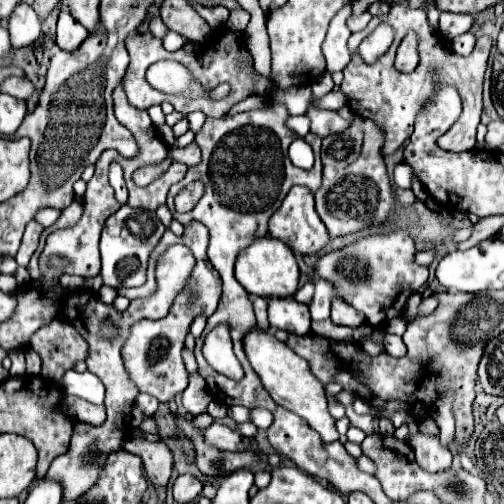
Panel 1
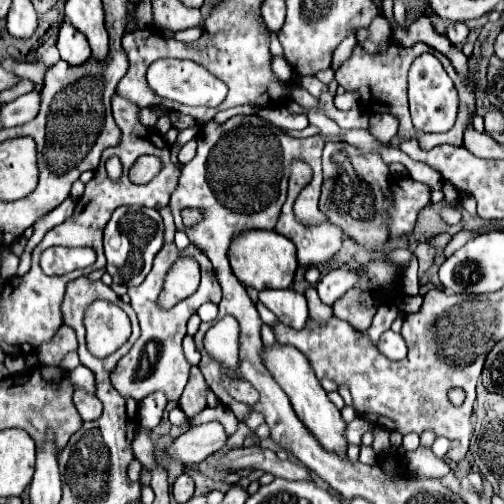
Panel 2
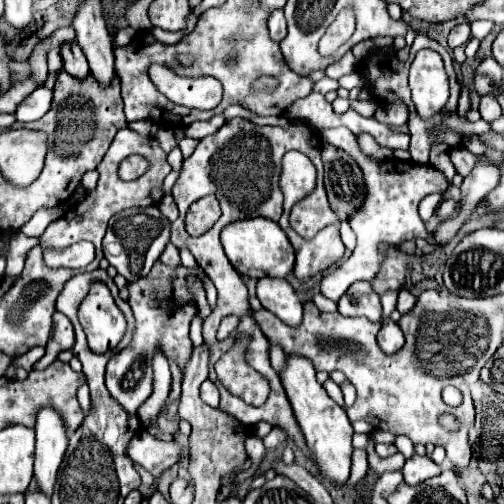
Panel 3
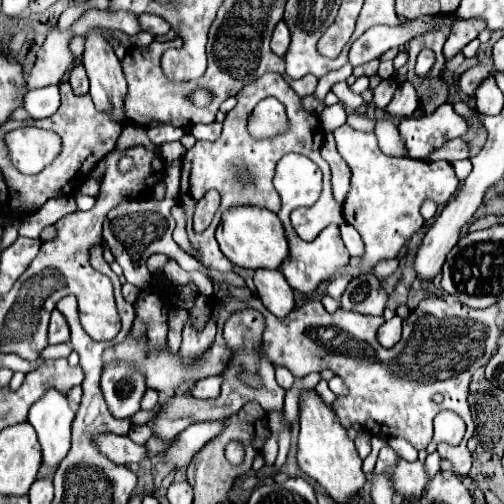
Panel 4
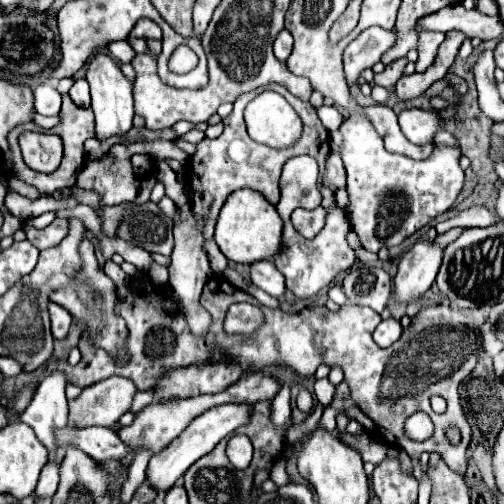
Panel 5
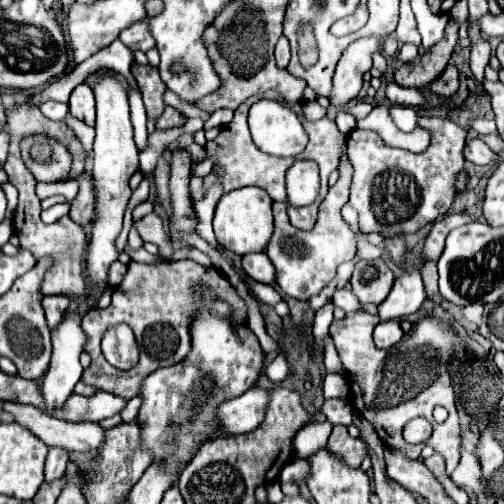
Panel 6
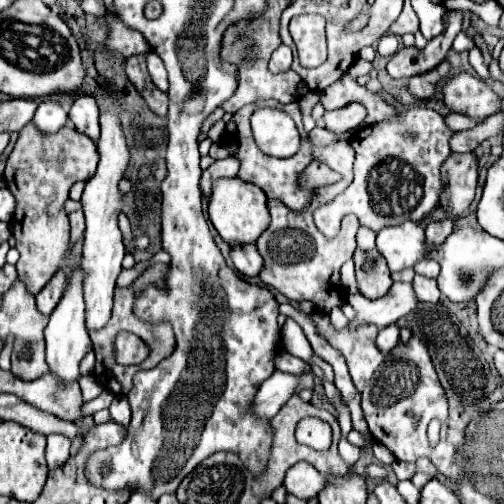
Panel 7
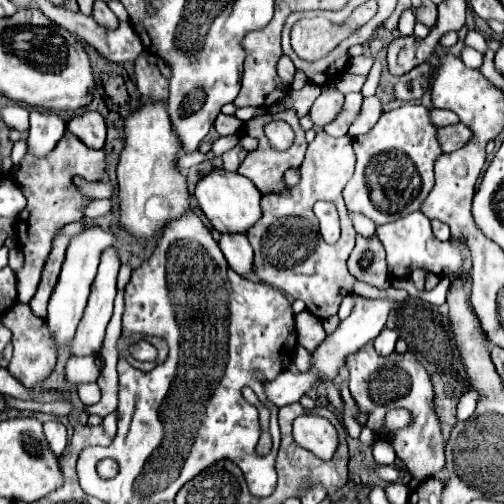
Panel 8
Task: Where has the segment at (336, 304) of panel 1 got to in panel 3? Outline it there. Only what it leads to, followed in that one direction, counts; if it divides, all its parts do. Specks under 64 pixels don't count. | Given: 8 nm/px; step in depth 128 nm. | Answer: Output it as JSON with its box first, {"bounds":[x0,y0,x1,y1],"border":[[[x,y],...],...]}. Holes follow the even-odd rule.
{"bounds":[338,282,382,322],"border":[[[370,282],[352,284],[338,302],[342,316],[364,316],[370,322],[378,322],[382,314],[380,296],[370,288]]]}

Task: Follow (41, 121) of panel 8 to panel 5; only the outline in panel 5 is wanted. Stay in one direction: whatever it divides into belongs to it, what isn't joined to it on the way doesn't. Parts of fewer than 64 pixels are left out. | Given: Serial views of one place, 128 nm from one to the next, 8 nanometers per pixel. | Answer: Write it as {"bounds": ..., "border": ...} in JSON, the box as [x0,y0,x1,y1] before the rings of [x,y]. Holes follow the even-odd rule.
{"bounds":[34,84,62,116],"border":[[[40,84],[34,90],[34,108],[42,116],[58,116],[62,104],[62,96],[50,84]]]}

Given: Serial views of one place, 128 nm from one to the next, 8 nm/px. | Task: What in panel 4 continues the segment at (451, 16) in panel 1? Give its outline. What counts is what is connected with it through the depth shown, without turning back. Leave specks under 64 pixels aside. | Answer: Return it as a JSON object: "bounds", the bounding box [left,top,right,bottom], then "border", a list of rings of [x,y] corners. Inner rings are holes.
{"bounds":[444,18,484,58],"border":[[[471,18],[470,20],[456,20],[452,26],[452,32],[444,44],[444,56],[452,58],[456,56],[468,42],[472,42],[482,30],[484,30],[484,22]]]}

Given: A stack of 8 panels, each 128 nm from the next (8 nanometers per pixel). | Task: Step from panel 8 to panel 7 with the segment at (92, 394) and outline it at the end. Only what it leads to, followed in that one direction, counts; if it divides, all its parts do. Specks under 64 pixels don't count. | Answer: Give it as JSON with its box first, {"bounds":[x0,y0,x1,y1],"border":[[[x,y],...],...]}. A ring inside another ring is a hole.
{"bounds":[78,376,104,402],"border":[[[82,376],[82,378],[78,380],[78,384],[80,384],[80,388],[82,388],[82,396],[84,396],[86,402],[88,402],[88,400],[94,400],[94,398],[100,396],[100,392],[104,390],[104,386],[102,386],[94,376]]]}

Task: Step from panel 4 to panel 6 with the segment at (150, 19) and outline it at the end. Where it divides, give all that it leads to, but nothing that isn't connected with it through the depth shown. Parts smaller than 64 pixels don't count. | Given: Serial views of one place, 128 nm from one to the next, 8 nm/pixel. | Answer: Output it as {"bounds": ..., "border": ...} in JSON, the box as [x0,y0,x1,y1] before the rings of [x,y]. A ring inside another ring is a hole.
{"bounds":[120,18,156,52],"border":[[[144,18],[144,20],[132,24],[130,28],[126,28],[126,30],[120,34],[120,40],[122,40],[130,50],[148,52],[150,48],[156,46],[156,40],[152,38],[150,28],[148,28],[148,18]]]}

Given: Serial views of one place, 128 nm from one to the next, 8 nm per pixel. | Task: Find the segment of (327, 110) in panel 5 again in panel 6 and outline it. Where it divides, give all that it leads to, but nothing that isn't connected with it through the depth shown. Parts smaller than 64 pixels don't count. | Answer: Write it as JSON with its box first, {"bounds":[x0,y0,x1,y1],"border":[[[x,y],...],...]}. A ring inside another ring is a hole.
{"bounds":[304,102,326,120],"border":[[[304,102],[304,116],[310,120],[320,120],[326,116],[326,108],[322,108],[318,102]]]}

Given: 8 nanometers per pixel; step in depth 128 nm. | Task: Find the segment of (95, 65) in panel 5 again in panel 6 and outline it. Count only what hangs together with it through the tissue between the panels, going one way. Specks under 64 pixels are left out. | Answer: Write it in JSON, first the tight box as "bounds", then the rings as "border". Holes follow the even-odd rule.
{"bounds":[86,74,138,288],"border":[[[104,74],[92,84],[92,90],[96,98],[96,140],[94,140],[94,156],[92,156],[94,160],[92,178],[94,178],[94,190],[96,190],[96,210],[94,210],[96,220],[94,220],[94,230],[88,244],[86,270],[88,270],[90,284],[104,288],[108,284],[106,280],[108,266],[118,258],[114,240],[120,234],[124,208],[132,194],[128,180],[138,170],[138,148],[132,138],[126,88],[114,76]]]}

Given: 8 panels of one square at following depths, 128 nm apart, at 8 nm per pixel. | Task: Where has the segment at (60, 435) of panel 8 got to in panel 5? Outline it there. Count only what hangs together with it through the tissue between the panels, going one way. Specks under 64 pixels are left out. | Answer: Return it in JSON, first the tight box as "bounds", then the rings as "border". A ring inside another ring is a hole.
{"bounds":[34,462,58,498],"border":[[[48,462],[42,468],[38,486],[34,490],[34,498],[52,498],[54,492],[56,492],[56,488],[58,488],[58,464]]]}

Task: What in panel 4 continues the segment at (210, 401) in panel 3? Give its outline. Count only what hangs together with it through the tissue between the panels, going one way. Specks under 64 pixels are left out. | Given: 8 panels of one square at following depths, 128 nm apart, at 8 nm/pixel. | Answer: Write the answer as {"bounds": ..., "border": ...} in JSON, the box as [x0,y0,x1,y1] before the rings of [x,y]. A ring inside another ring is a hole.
{"bounds":[192,376,222,398],"border":[[[222,376],[202,378],[192,388],[192,396],[194,398],[216,398],[216,396],[220,396],[220,384],[222,384]]]}

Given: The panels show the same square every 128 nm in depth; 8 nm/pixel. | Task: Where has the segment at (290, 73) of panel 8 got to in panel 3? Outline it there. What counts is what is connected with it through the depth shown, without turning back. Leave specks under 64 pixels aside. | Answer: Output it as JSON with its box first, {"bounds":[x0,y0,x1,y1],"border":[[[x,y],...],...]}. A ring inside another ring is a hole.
{"bounds":[268,10,286,42],"border":[[[274,10],[270,14],[268,28],[270,28],[272,40],[276,40],[276,42],[280,42],[286,36],[286,20],[284,20],[284,12],[282,10]]]}

